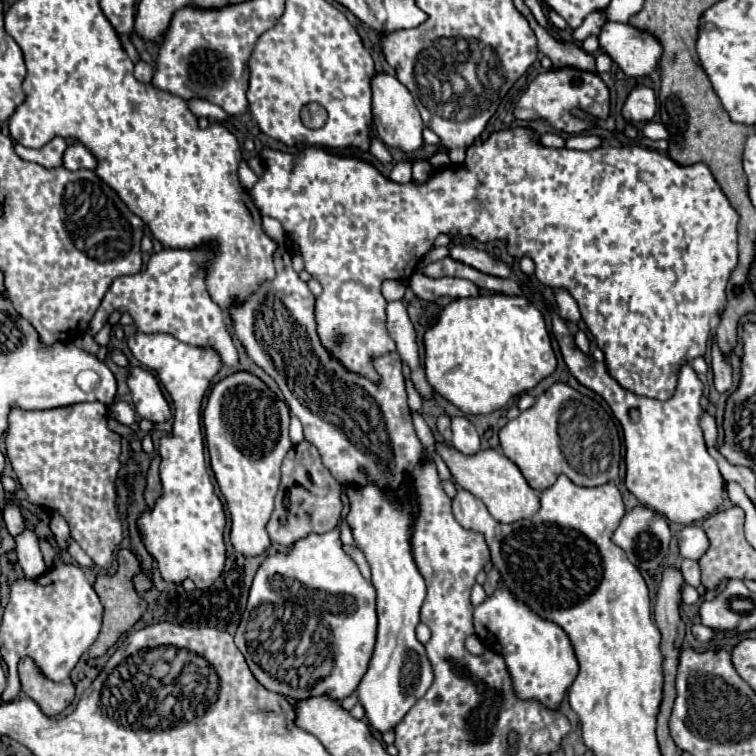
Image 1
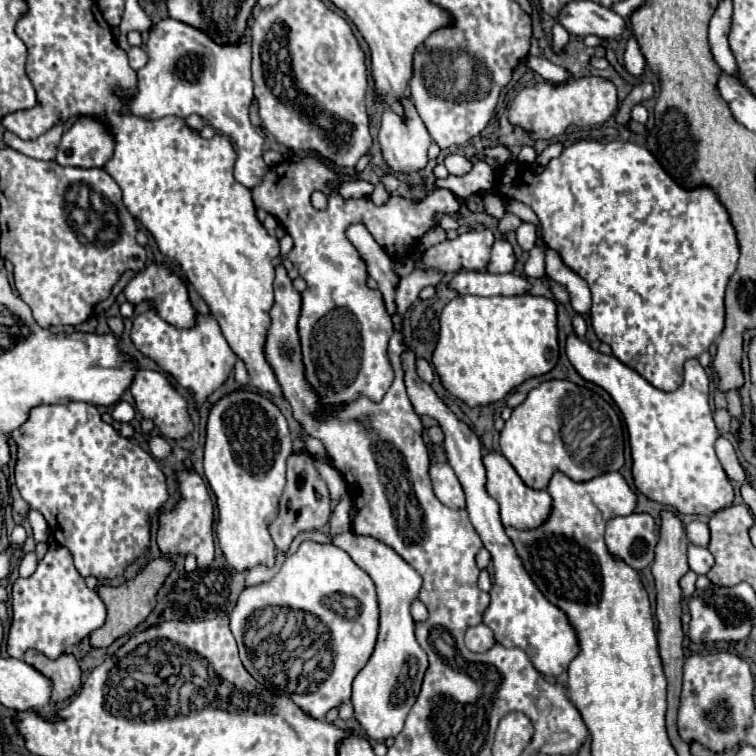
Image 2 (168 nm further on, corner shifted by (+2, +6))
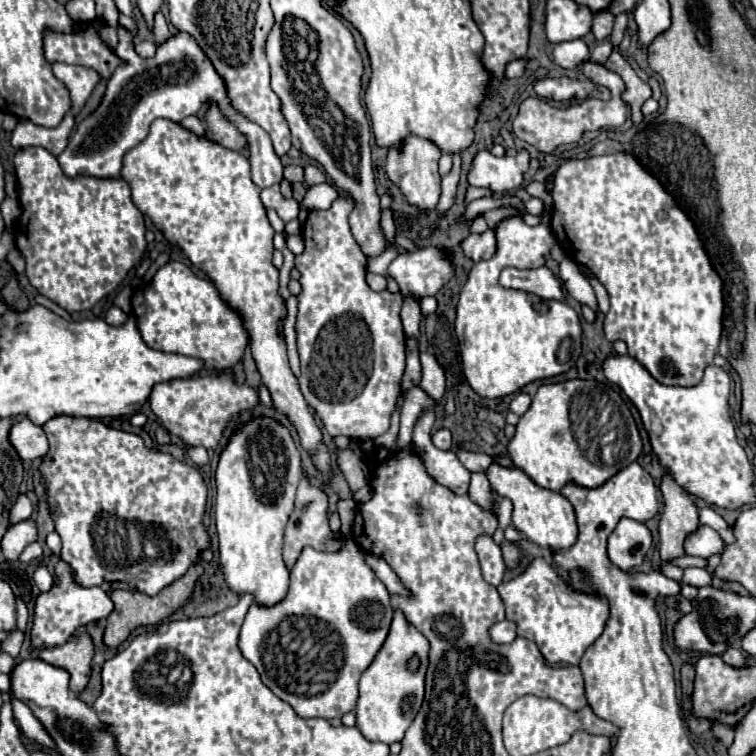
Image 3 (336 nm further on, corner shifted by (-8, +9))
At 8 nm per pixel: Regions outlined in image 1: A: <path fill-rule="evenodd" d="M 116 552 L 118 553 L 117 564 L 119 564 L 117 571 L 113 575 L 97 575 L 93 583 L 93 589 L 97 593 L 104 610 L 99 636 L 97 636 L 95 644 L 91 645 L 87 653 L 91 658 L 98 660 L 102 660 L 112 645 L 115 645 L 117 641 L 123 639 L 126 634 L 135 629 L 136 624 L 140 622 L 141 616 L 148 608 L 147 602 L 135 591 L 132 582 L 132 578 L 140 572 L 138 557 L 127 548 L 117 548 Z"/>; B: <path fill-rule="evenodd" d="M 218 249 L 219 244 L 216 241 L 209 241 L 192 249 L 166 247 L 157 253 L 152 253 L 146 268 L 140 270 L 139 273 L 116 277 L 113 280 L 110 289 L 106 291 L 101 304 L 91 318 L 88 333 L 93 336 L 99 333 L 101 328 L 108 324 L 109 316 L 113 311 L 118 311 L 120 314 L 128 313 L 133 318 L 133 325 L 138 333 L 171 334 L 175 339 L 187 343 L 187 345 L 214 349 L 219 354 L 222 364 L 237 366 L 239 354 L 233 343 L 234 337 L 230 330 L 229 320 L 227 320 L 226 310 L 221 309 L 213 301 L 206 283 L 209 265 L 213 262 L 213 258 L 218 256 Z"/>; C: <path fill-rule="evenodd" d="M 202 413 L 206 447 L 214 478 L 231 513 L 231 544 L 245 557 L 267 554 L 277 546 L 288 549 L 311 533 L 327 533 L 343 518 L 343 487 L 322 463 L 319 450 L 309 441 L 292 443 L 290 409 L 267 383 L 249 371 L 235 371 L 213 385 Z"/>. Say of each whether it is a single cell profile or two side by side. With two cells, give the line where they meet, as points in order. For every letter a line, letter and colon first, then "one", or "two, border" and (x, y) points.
A: one
B: one
C: two, border (293, 443), (282, 458), (277, 491), (273, 499), (271, 514), (265, 526), (273, 546)

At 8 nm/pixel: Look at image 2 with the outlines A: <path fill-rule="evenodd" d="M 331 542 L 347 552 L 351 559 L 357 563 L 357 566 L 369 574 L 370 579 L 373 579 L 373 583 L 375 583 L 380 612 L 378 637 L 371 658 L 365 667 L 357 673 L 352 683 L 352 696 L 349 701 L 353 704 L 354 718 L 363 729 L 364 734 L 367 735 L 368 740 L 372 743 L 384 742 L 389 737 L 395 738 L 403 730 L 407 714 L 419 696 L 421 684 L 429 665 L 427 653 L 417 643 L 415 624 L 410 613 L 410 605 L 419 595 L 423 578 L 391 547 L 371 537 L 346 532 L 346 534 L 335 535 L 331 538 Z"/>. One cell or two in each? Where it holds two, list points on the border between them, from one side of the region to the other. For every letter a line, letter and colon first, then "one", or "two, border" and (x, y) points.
A: one

